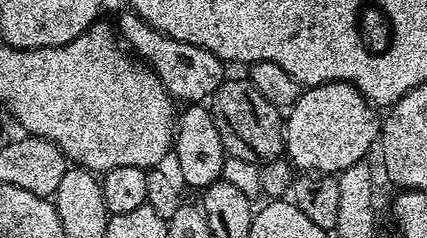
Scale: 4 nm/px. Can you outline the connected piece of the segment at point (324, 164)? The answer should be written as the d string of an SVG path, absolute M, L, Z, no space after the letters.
M346 81L315 84L307 87L301 98L288 110L284 120L286 134L285 155L295 169L306 174L339 174L367 159L370 147L380 140L380 116L375 105L362 97L360 89Z

